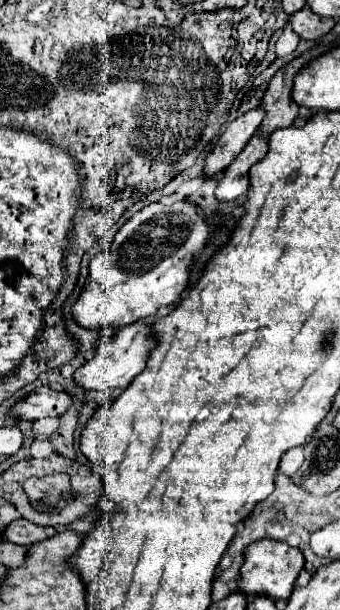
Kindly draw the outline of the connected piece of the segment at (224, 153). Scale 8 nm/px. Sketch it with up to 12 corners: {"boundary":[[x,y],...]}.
{"boundary":[[261,105],[229,123],[205,173],[223,171],[261,125]]}

